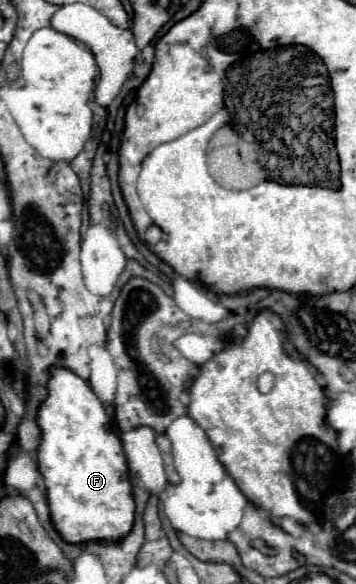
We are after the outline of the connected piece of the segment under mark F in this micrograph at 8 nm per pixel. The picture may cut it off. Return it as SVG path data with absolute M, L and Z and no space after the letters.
M52 366L48 396L38 408L40 444L36 450L50 516L66 542L116 540L132 528L134 494L120 442L120 430L92 386L68 368Z

